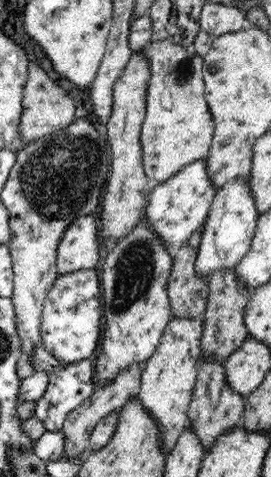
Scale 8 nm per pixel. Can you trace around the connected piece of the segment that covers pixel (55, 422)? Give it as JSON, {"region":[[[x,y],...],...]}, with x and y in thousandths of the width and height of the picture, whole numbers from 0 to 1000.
{"region":[[[159,723],[122,732],[125,765],[137,765],[155,778],[173,778],[181,803],[166,824],[133,839],[129,866],[133,874],[162,891],[166,904],[229,904],[229,891],[251,874],[251,866],[292,853],[314,839],[325,839],[354,818],[343,801],[351,786],[347,763],[336,753],[303,753],[295,759],[269,759],[266,765],[225,767],[210,751],[181,744]]]}

